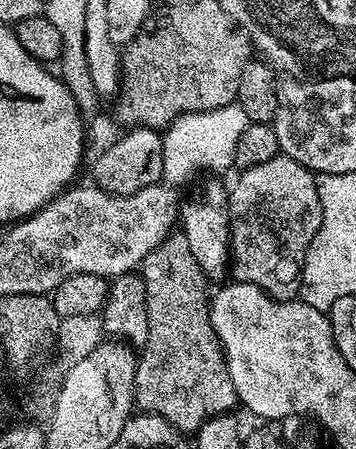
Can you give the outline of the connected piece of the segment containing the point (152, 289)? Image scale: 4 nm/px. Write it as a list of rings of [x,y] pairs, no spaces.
[[[183,232],[163,238],[144,257],[138,273],[146,288],[148,339],[139,351],[132,385],[135,409],[162,416],[175,430],[195,432],[207,418],[238,406],[224,351],[208,319],[209,279],[198,268]]]

